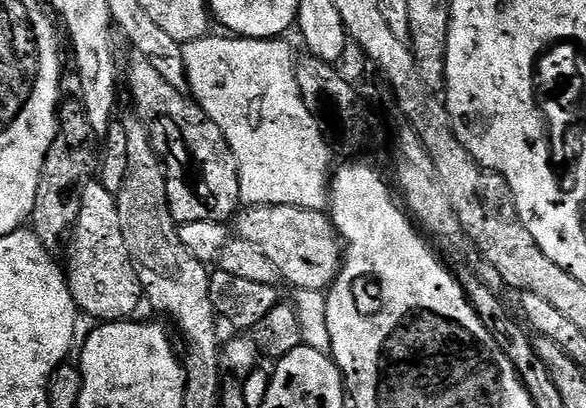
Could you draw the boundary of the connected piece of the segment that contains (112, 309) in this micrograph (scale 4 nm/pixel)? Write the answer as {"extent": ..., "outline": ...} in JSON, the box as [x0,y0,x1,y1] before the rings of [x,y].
{"extent":[64,181,144,321],"outline":[[[92,181],[84,189],[80,217],[74,222],[69,243],[70,256],[66,263],[64,259],[64,270],[79,312],[95,321],[129,320],[144,297],[142,286],[136,277],[134,262],[130,260],[128,245],[124,245],[124,233],[120,233],[115,192],[109,191],[101,181]]]}

